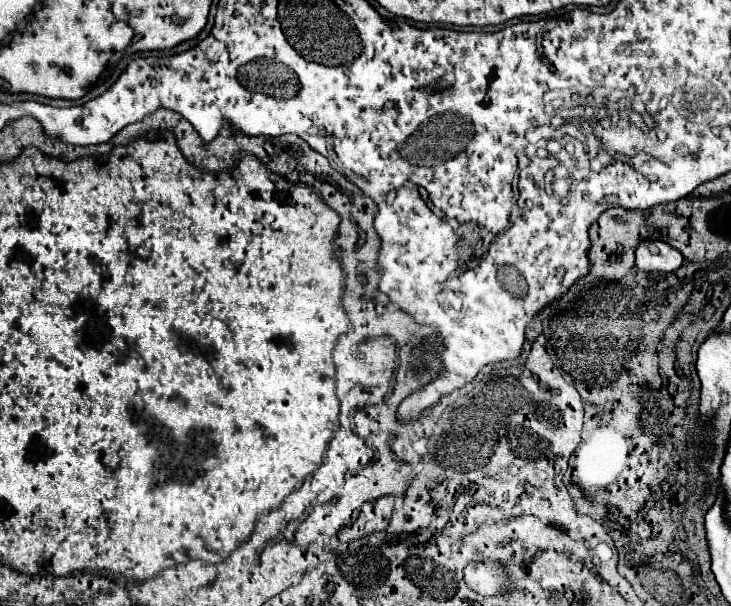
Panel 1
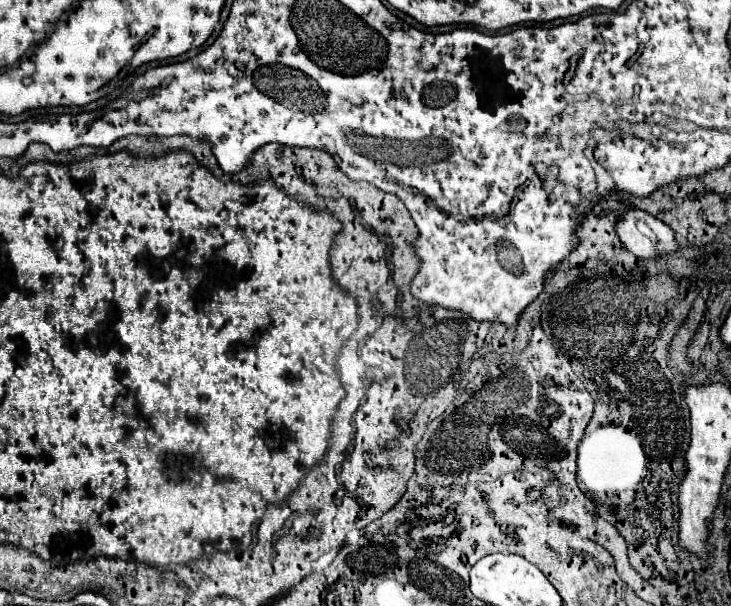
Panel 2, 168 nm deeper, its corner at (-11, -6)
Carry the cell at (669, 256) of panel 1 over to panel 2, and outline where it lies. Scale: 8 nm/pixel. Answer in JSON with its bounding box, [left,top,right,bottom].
[615,211,679,259]

